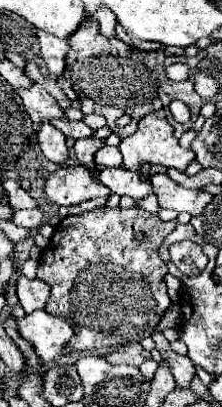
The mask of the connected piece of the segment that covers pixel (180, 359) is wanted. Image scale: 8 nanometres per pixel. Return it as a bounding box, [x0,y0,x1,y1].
[151,333,195,389]

